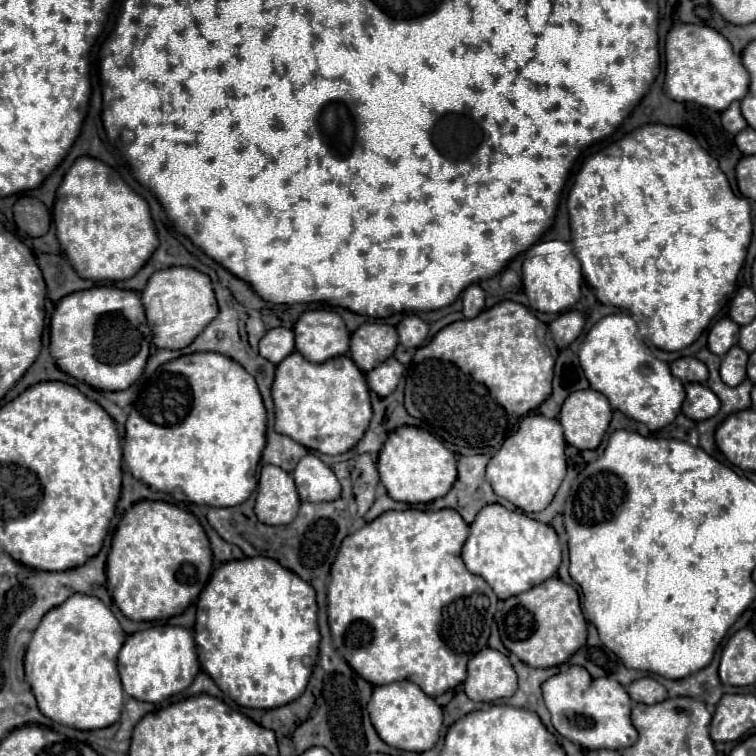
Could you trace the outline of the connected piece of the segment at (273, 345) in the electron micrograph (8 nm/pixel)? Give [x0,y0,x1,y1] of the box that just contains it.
[259,328,295,364]

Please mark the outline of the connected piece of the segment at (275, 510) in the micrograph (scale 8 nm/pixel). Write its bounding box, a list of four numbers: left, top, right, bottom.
[255,464,301,524]

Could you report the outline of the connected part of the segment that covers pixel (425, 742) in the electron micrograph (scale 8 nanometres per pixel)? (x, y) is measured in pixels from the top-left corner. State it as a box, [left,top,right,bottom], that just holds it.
[369,680,443,752]

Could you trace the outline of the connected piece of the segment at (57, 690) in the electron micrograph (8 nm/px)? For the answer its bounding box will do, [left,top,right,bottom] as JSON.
[24,594,127,730]

